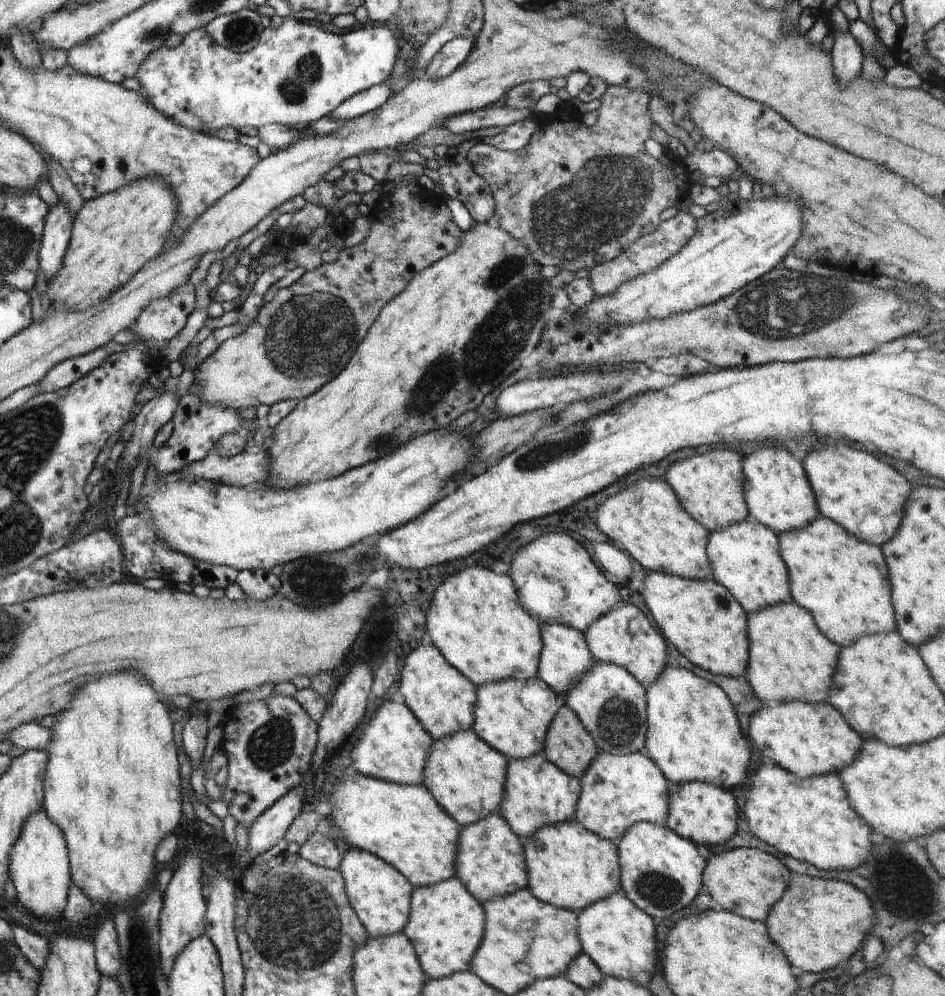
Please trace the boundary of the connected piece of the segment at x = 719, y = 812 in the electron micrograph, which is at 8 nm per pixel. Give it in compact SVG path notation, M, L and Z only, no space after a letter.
M700 781L683 785L671 784L669 813L664 824L695 845L703 844L712 849L721 849L736 834L739 818L737 803L730 790Z

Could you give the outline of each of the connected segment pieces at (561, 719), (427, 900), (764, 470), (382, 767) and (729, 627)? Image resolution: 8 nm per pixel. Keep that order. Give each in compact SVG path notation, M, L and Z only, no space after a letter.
M569 706L558 709L542 750L562 772L580 780L597 753L597 746L578 715Z
M456 876L431 887L414 887L411 896L411 911L402 934L408 937L417 954L420 966L430 979L441 979L469 970L471 960L483 942L485 931L485 912L479 903Z
M762 448L743 459L744 496L750 518L776 534L802 529L816 520L819 510L816 495L803 464L792 452L780 448Z
M385 701L377 708L374 718L364 726L363 735L352 750L353 767L364 776L389 783L422 785L423 772L434 740L412 711L405 704Z
M649 572L644 582L636 586L664 638L692 664L703 668L706 674L745 676L749 659L748 613L729 590L715 580L695 581L663 572Z

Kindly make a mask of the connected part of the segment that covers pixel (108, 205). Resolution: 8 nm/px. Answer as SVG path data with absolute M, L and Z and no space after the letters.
M138 179L114 192L84 202L75 214L72 244L66 253L64 264L56 277L48 280L48 289L41 295L43 304L51 303L64 311L85 311L100 306L110 295L124 286L134 273L161 254L168 233L177 215L177 202L169 187L156 179Z

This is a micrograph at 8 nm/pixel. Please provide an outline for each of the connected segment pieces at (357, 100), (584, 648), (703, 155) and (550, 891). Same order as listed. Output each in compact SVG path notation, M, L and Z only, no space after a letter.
M391 76L386 82L351 96L348 100L342 102L338 108L335 108L334 112L328 117L335 118L337 121L350 121L355 117L361 117L363 114L376 112L377 108L394 94L390 81Z
M540 623L543 647L539 658L538 676L558 696L564 695L579 683L593 666L594 658L587 645L585 634L571 626Z
M716 148L709 152L695 149L693 154L687 154L684 162L690 171L701 172L705 177L716 176L723 181L741 172L737 162L731 156Z
M578 819L543 826L531 837L519 837L533 895L552 906L580 912L588 905L622 891L616 843L586 830Z

